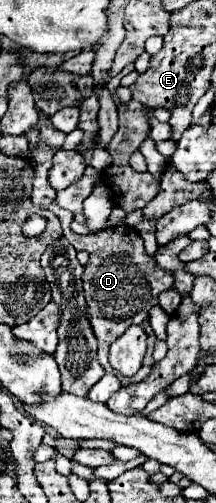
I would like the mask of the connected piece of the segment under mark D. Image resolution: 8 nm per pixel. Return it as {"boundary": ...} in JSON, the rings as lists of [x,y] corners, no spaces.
{"boundary":[[[37,128],[27,130],[25,136],[29,140],[31,166],[33,166],[33,172],[35,172],[33,196],[31,196],[33,204],[57,214],[59,220],[61,220],[61,226],[63,226],[63,236],[75,246],[75,250],[85,250],[89,254],[89,262],[85,264],[85,270],[83,270],[83,276],[81,276],[83,290],[85,290],[85,302],[87,302],[87,318],[89,318],[91,330],[93,330],[97,344],[99,344],[99,362],[103,364],[103,368],[107,372],[113,372],[113,368],[109,366],[109,360],[107,360],[109,346],[131,324],[141,326],[149,336],[149,344],[151,346],[155,344],[157,338],[155,338],[153,330],[149,328],[149,310],[157,304],[157,296],[161,292],[173,288],[173,276],[153,262],[153,258],[143,250],[141,236],[131,226],[125,226],[125,224],[111,226],[107,230],[101,230],[97,234],[87,234],[87,236],[75,234],[69,228],[69,224],[73,222],[73,214],[55,204],[57,192],[47,182],[47,172],[51,168],[51,160],[53,160],[55,150],[51,146],[39,142],[39,130]]]}

